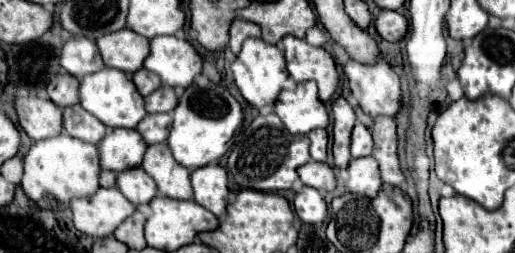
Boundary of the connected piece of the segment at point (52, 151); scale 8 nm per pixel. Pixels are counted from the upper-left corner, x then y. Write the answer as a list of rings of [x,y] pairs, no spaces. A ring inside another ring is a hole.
[[[66,133],[52,139],[34,141],[24,157],[24,177],[20,181],[24,193],[42,209],[64,209],[72,197],[90,197],[98,185],[98,143],[86,143]]]

